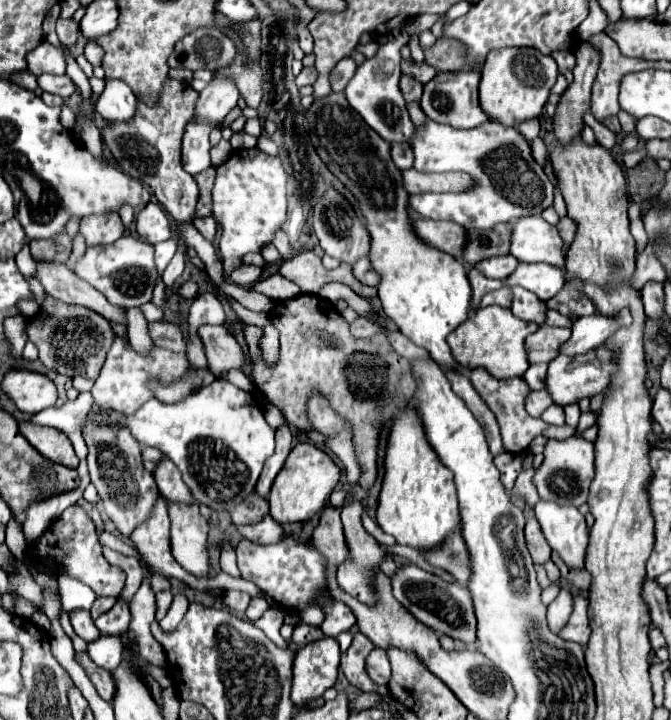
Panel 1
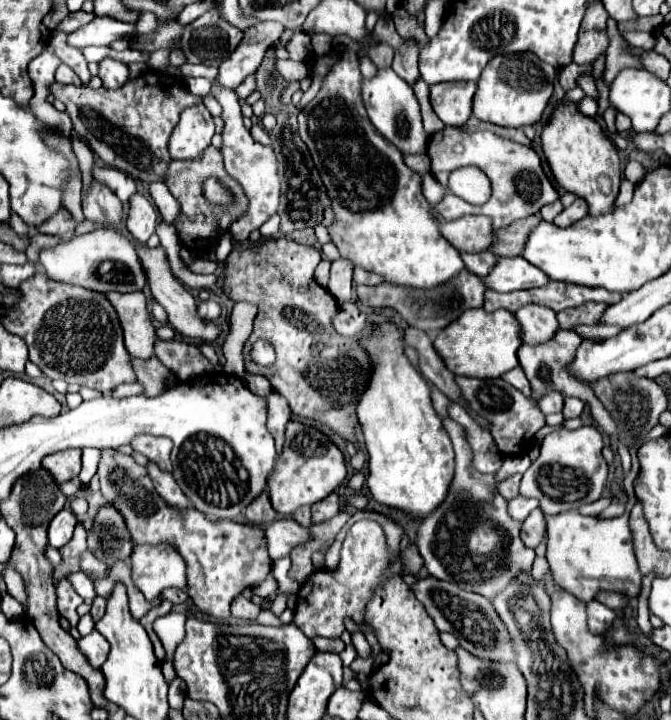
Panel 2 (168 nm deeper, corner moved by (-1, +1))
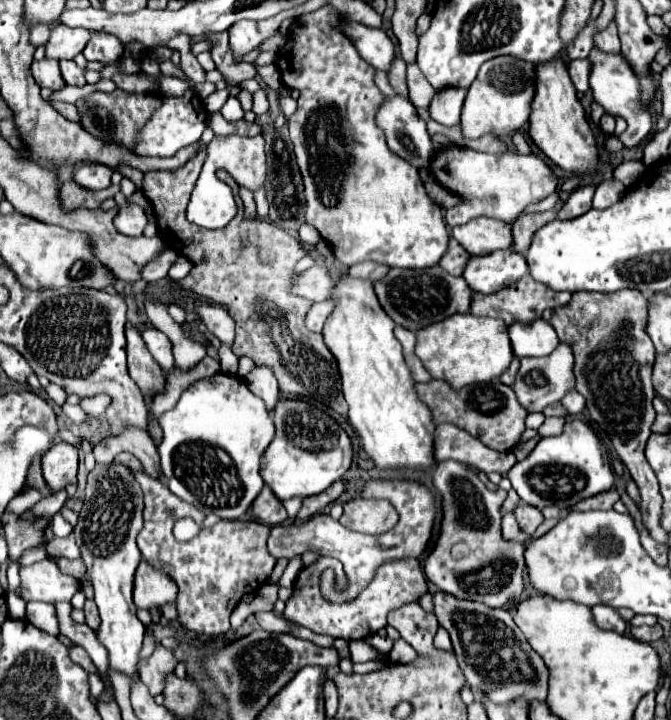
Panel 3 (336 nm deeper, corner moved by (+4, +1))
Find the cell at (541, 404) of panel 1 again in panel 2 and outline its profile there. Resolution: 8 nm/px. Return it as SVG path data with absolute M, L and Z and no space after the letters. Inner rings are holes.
M515 367L515 369L507 371L505 375L501 375L501 379L507 381L507 383L511 383L513 387L517 387L525 397L531 397L531 387L529 387L529 381L527 381L527 377L525 377L525 373L523 373L521 367Z

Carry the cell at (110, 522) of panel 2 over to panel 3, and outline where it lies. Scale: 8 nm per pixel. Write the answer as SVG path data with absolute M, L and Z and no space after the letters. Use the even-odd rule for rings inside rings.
M110 465L110 467L94 467L88 475L86 497L78 517L78 525L74 527L76 543L82 551L82 559L92 577L94 585L94 601L98 605L102 623L98 627L100 643L108 649L110 669L120 671L130 677L132 683L140 681L138 663L142 651L144 625L136 617L136 605L132 601L132 583L134 571L142 559L136 535L142 529L142 491L128 467Z

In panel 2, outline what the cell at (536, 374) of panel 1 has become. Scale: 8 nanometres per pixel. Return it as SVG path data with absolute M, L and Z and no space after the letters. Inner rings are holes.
M551 391L549 395L545 395L537 403L539 403L539 407L541 407L541 411L545 415L549 415L549 413L561 413L561 409L563 409L563 395L557 393L557 391Z

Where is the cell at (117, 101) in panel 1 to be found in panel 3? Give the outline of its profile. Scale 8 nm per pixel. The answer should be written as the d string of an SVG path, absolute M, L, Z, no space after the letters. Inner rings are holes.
M96 33L94 39L90 39L90 43L86 45L86 49L82 53L88 61L112 65L122 57L124 49L122 49L122 43L116 37L106 35L106 33Z

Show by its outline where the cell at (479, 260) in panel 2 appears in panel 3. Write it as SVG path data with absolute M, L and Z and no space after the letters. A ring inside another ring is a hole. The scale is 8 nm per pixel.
M450 239L450 247L448 247L448 253L442 257L442 263L440 267L444 271L448 271L450 275L462 275L466 265L470 261L470 253L466 249L462 249L460 243L456 243L454 239Z

